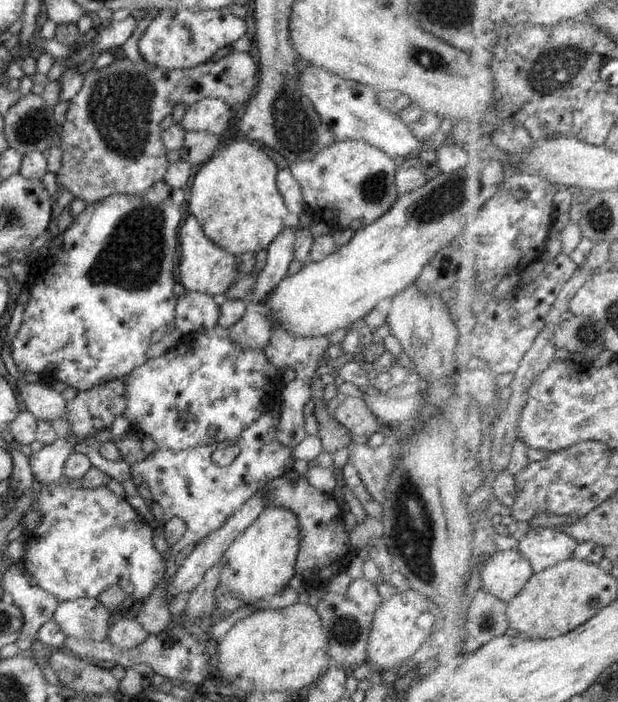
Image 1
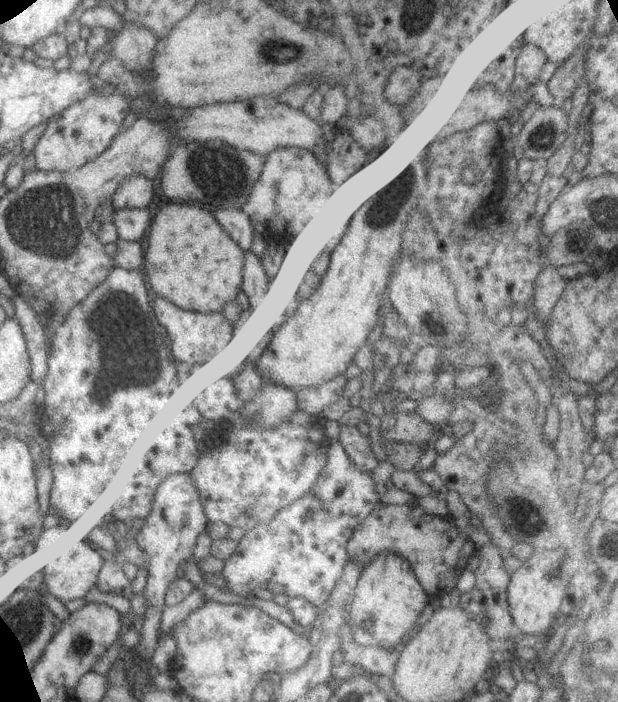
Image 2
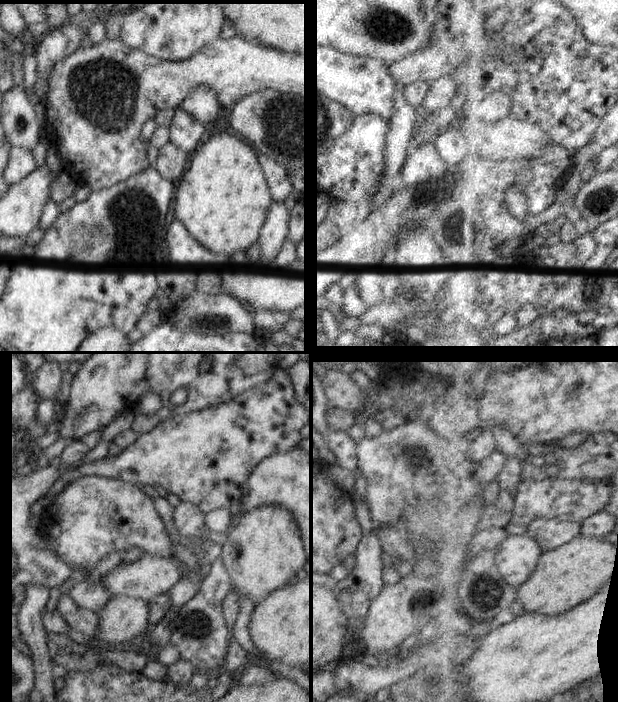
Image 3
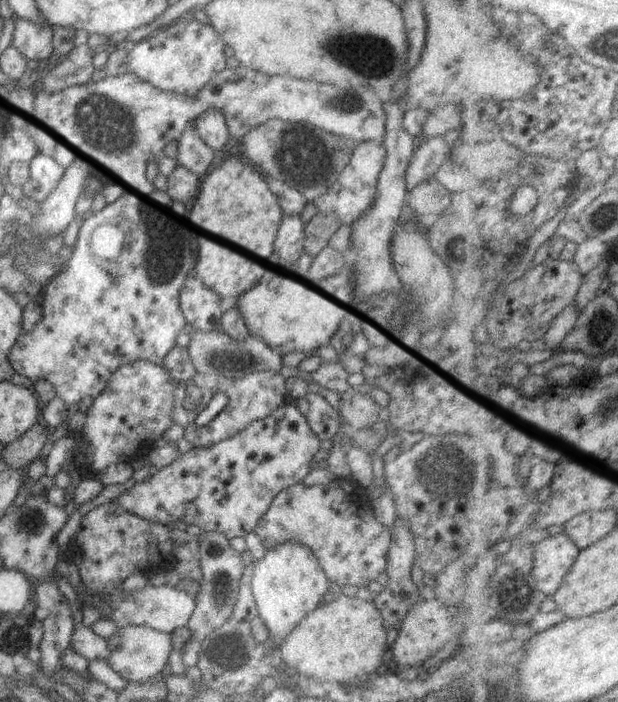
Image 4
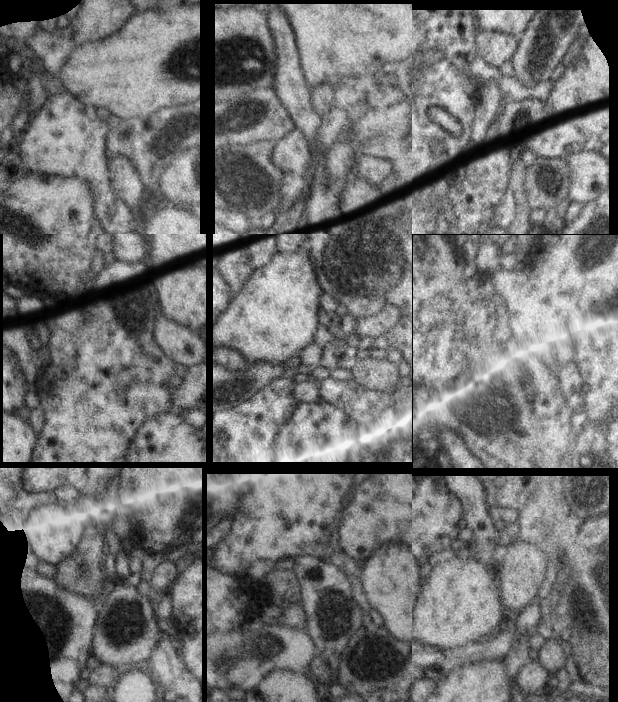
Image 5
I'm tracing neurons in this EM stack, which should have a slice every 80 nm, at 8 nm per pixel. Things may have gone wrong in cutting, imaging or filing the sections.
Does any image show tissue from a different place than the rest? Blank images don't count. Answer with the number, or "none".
none

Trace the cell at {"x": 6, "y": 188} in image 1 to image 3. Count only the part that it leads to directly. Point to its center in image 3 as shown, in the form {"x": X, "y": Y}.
{"x": 19, "y": 209}

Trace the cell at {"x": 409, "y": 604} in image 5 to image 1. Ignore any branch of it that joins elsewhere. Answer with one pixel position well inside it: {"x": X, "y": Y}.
{"x": 261, "y": 562}

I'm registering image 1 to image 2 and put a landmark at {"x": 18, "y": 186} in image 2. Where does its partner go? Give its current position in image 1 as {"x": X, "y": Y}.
{"x": 113, "y": 59}

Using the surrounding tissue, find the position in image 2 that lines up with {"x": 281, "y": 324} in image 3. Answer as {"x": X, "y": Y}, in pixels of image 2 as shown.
{"x": 330, "y": 399}

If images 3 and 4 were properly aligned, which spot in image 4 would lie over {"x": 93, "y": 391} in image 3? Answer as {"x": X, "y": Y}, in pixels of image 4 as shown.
{"x": 107, "y": 426}

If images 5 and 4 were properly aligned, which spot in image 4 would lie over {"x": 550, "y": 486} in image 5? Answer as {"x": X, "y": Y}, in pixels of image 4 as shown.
{"x": 484, "y": 570}

